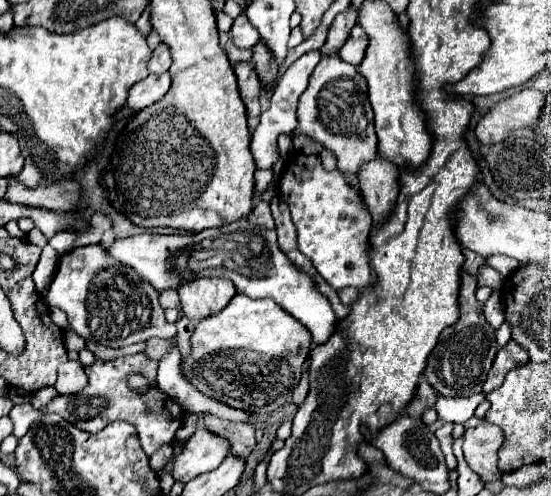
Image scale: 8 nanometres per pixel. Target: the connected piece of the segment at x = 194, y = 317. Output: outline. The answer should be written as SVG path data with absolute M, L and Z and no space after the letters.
M197 278L179 286L177 292L185 316L191 322L201 322L215 312L221 312L237 294L237 288L227 278Z

